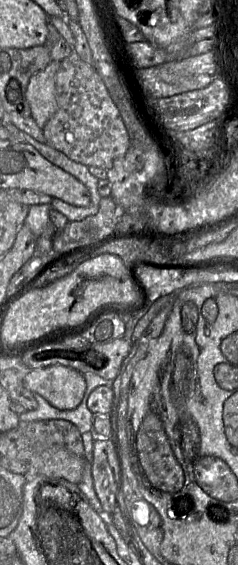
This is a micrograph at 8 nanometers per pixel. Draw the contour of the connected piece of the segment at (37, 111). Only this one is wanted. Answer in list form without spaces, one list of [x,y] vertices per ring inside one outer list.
[[[52,60],[44,70],[30,78],[27,87],[26,98],[30,105],[31,117],[41,129],[57,111],[55,77],[60,63]]]

